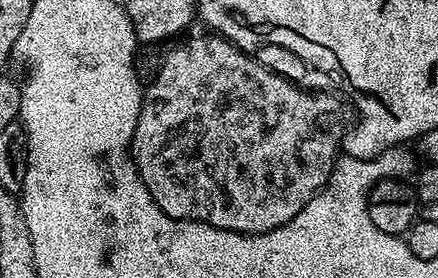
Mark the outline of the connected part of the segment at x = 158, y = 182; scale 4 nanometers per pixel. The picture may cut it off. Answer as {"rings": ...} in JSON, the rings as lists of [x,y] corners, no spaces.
{"rings":[[[203,32],[197,38],[185,37],[181,46],[173,48],[169,54],[163,55],[160,63],[160,71],[154,81],[147,83],[140,99],[140,115],[138,124],[134,128],[134,136],[130,153],[132,163],[136,165],[136,170],[140,178],[146,184],[150,196],[166,212],[166,216],[171,218],[181,218],[187,222],[205,222],[214,228],[223,230],[233,230],[243,234],[261,234],[270,232],[298,216],[306,204],[320,191],[328,182],[328,177],[332,174],[332,166],[336,163],[338,151],[340,150],[340,140],[342,137],[342,102],[335,93],[332,92],[311,92],[307,94],[300,86],[295,86],[288,78],[283,78],[275,69],[270,72],[262,69],[262,64],[251,53],[239,50],[232,42],[227,42],[215,32]]]}

